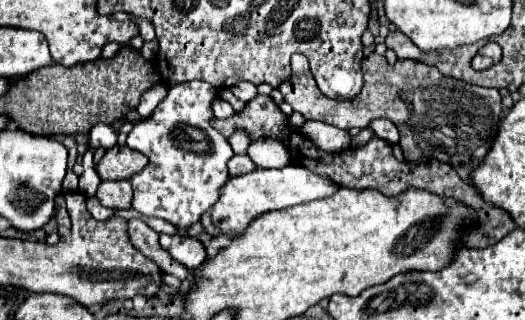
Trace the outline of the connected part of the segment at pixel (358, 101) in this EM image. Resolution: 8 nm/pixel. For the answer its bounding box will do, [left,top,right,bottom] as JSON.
[280,53,502,167]

